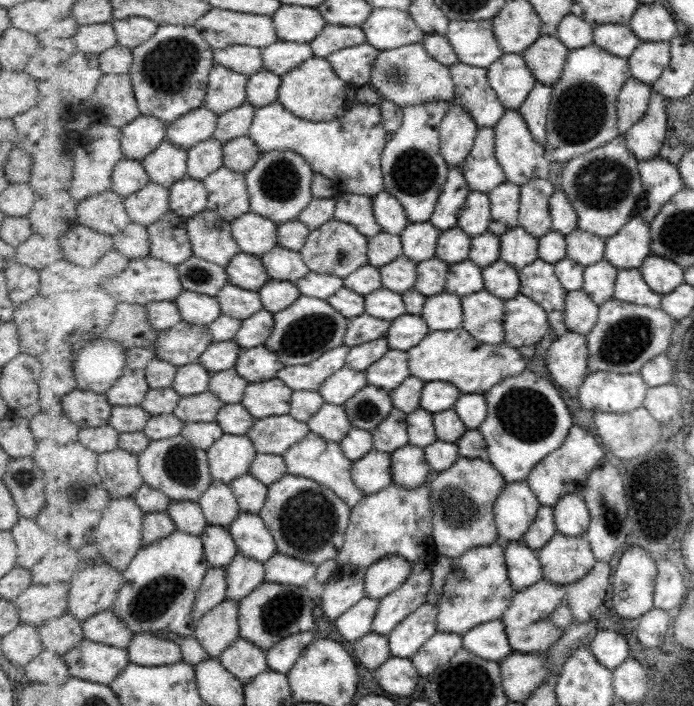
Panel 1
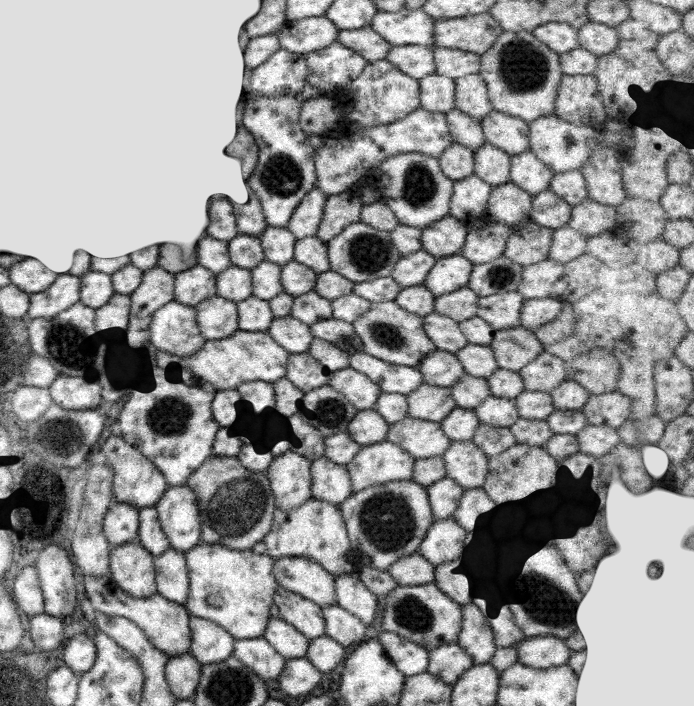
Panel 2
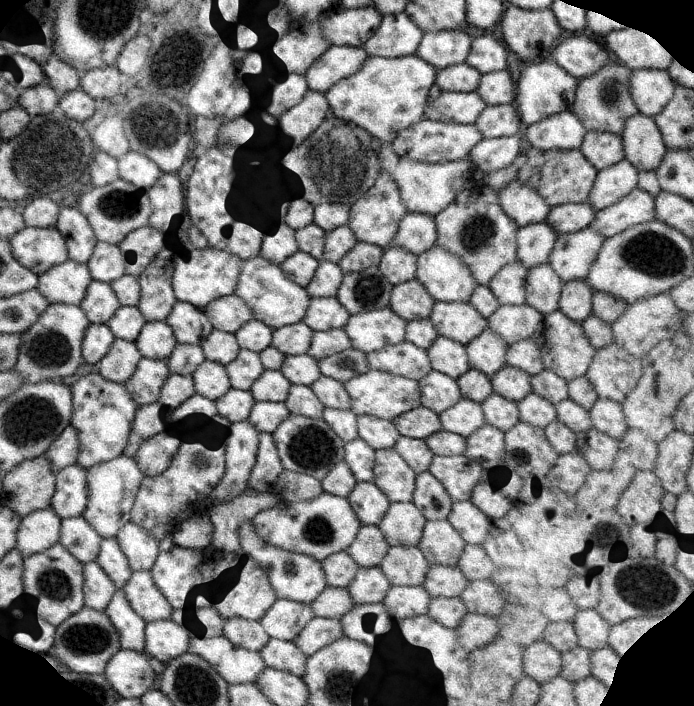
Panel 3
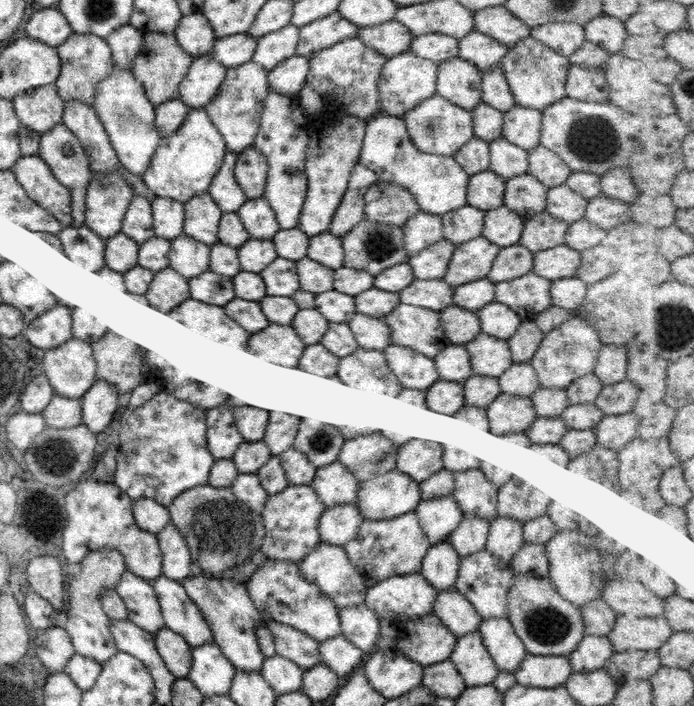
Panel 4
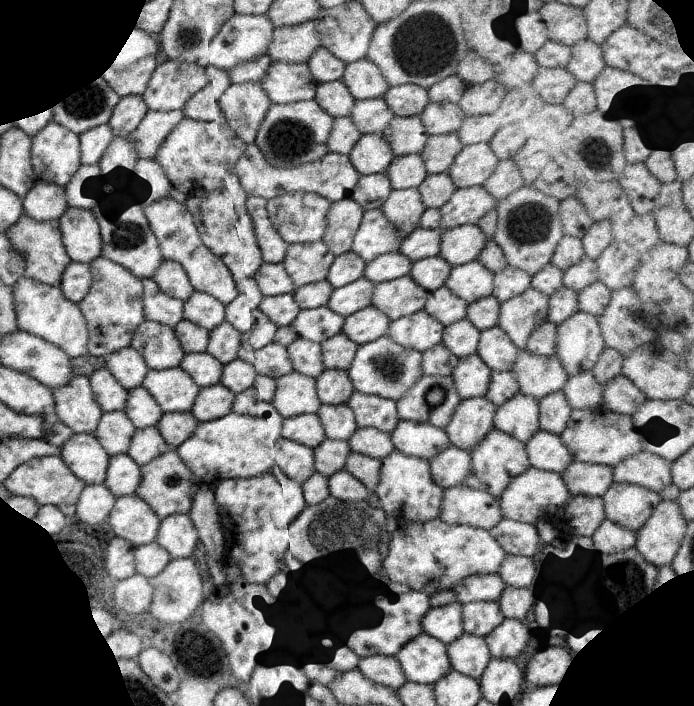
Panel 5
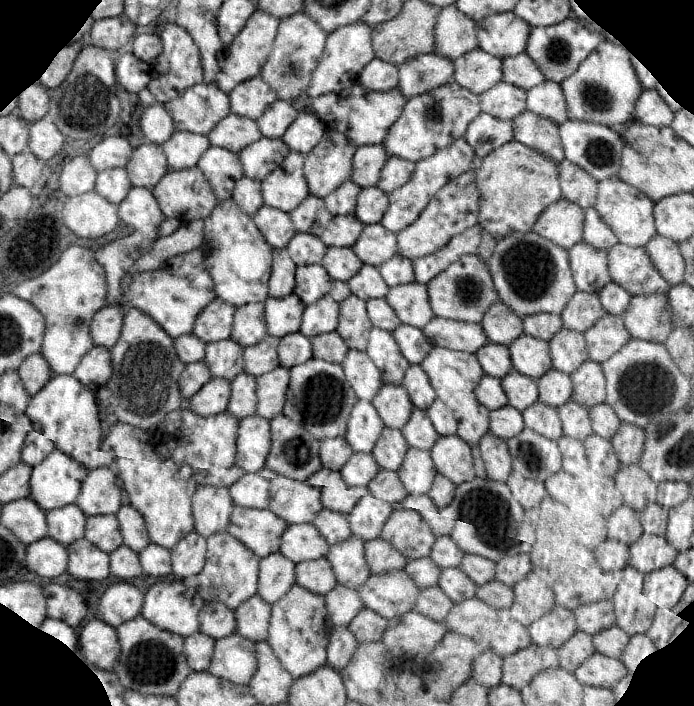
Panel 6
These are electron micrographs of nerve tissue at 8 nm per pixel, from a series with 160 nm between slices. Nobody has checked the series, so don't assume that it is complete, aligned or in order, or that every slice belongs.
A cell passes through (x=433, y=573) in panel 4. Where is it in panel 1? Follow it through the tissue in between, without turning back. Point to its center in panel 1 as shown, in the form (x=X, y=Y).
(x=254, y=541)

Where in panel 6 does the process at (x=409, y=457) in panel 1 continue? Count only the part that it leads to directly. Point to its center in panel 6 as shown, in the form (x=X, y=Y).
(x=202, y=448)

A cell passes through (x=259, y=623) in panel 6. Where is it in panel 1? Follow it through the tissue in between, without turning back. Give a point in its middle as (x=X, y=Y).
(x=244, y=575)

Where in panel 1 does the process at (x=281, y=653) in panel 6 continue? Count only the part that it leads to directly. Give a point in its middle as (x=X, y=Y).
(x=220, y=550)

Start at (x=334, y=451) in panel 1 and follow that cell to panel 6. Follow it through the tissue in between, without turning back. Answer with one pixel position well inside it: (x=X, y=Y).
(x=293, y=502)

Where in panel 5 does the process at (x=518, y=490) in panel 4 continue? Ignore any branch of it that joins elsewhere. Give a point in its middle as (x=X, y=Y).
(x=580, y=344)

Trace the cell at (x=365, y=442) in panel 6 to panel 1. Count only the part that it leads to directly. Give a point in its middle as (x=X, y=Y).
(x=311, y=377)

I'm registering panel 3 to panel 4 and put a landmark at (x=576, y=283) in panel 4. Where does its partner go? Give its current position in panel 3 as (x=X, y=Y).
(x=501, y=517)

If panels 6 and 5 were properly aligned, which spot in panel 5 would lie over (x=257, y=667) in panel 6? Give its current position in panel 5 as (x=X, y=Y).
(x=640, y=485)

